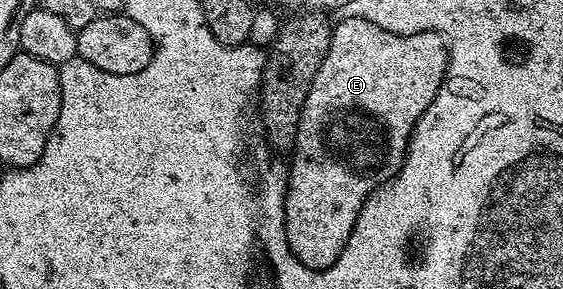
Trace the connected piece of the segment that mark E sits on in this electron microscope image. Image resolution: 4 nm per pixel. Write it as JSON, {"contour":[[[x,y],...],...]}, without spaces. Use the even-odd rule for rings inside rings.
{"contour":[[[343,17],[341,21],[339,26],[337,24],[333,27],[331,46],[311,82],[311,86],[306,90],[306,99],[298,117],[298,131],[292,147],[294,163],[292,161],[289,163],[286,179],[286,235],[288,236],[288,244],[292,248],[296,260],[300,260],[300,264],[313,270],[326,270],[338,259],[340,252],[344,252],[344,244],[348,244],[348,236],[352,236],[352,228],[356,224],[360,208],[366,203],[368,196],[400,172],[406,159],[406,149],[410,147],[410,137],[414,126],[420,120],[420,116],[424,116],[424,112],[437,96],[438,90],[442,87],[442,81],[446,78],[450,63],[449,45],[446,39],[434,30],[425,30],[415,34],[397,34],[380,28],[380,24],[372,24],[369,18]]]}

